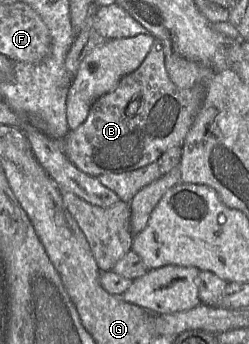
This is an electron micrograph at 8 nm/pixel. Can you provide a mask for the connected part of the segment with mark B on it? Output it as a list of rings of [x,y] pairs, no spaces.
[[[155,39],[142,64],[124,76],[110,92],[99,97],[91,106],[86,120],[70,131],[63,141],[63,150],[71,162],[83,173],[98,177],[104,173],[136,170],[158,161],[169,148],[182,147],[205,96],[204,84],[183,89],[170,79],[165,66],[163,43]]]

